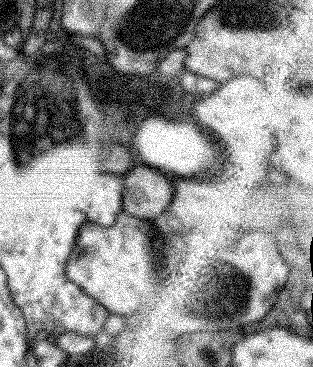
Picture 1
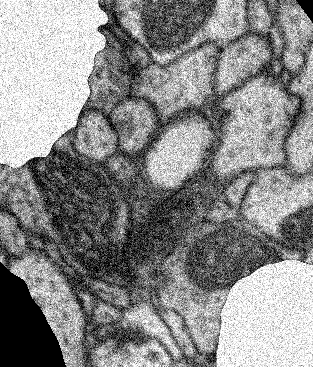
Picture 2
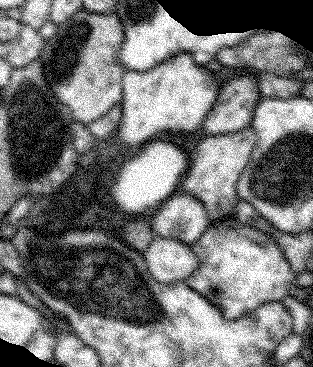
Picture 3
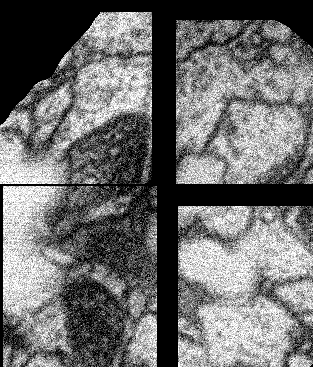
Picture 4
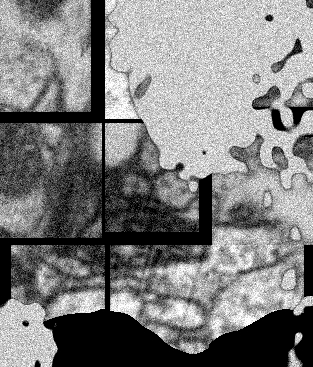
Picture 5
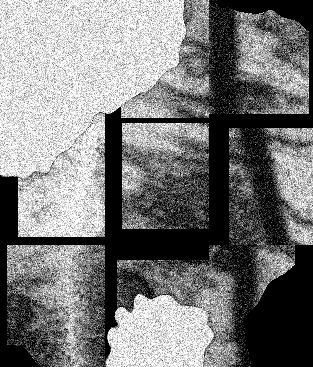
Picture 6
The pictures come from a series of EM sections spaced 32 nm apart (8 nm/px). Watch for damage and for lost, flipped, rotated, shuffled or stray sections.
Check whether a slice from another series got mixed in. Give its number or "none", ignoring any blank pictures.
6

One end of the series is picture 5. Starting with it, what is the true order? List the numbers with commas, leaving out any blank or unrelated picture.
5, 2, 3, 4, 1

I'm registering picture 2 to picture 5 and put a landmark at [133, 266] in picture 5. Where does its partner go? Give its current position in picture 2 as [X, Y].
[62, 230]

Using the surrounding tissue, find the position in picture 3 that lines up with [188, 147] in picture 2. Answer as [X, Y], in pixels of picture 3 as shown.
[150, 170]

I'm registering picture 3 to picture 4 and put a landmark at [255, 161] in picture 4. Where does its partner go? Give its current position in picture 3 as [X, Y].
[228, 254]

